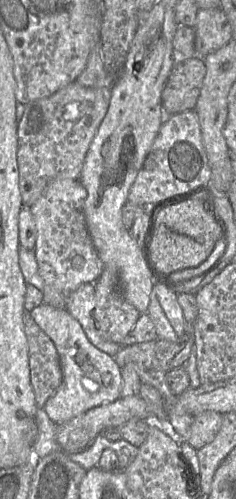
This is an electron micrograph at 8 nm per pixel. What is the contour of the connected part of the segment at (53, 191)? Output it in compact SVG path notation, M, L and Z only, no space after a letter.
M59 179L50 182L40 198L29 207L37 229L33 251L38 264L38 272L44 283L43 301L58 309L66 309L67 296L81 285L95 282L102 272L102 262L93 245L85 221L83 208L86 197L87 192L78 179Z

